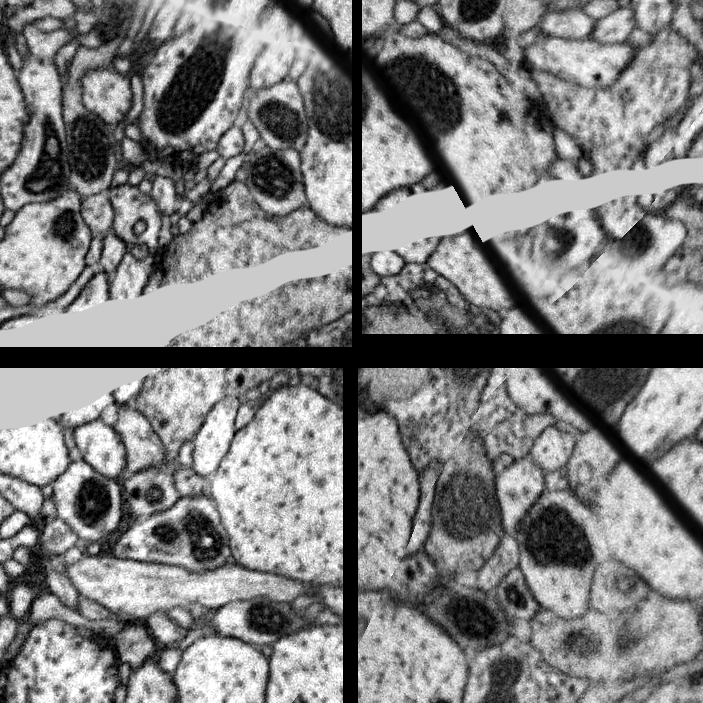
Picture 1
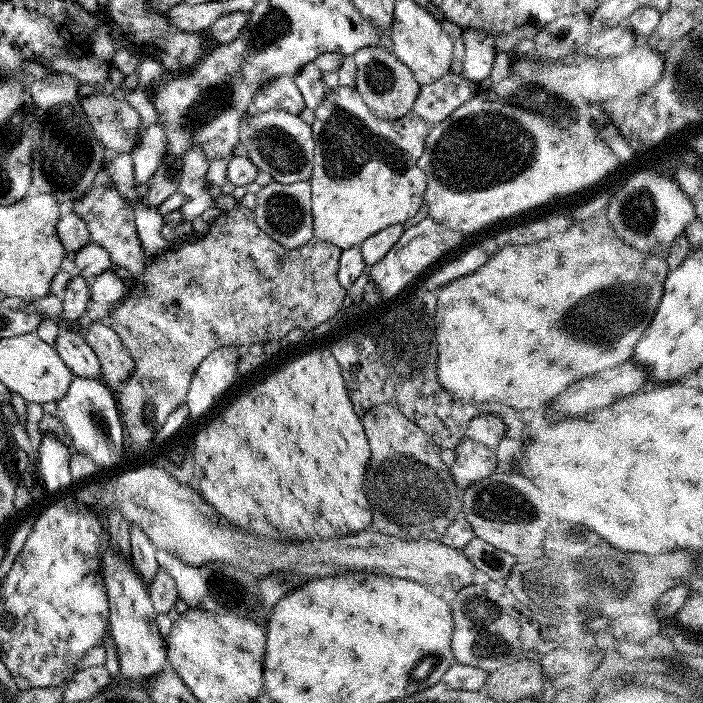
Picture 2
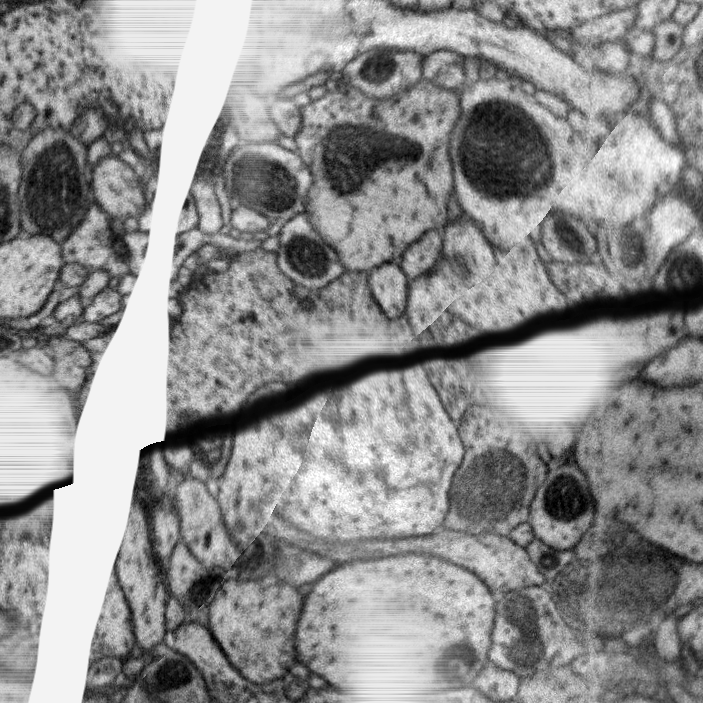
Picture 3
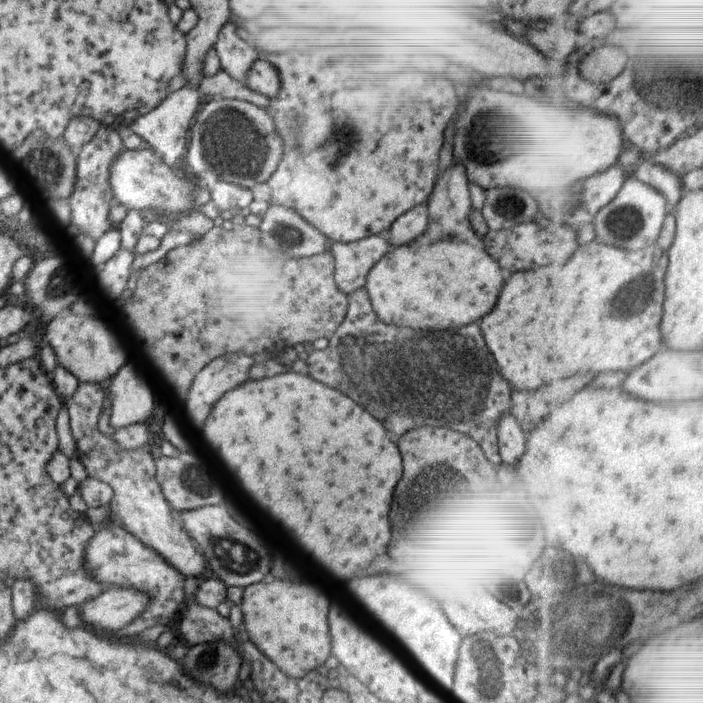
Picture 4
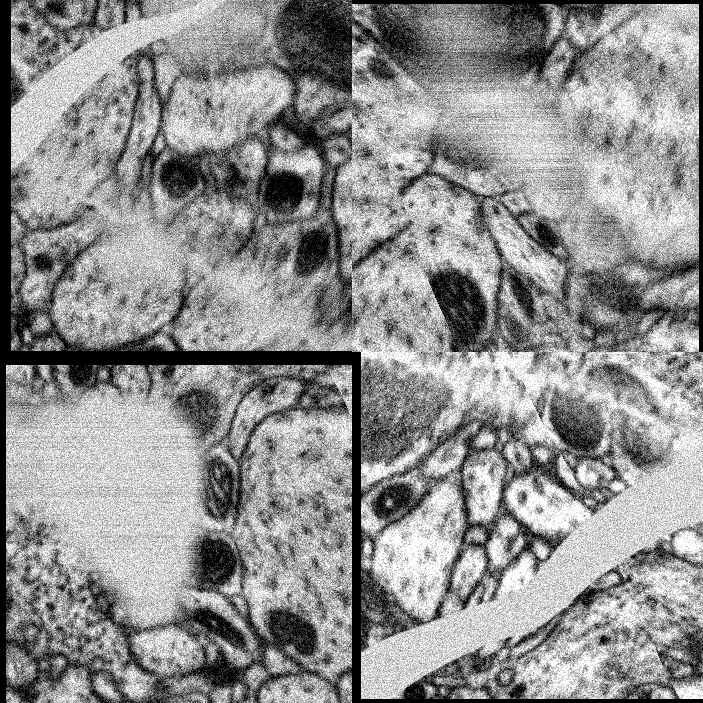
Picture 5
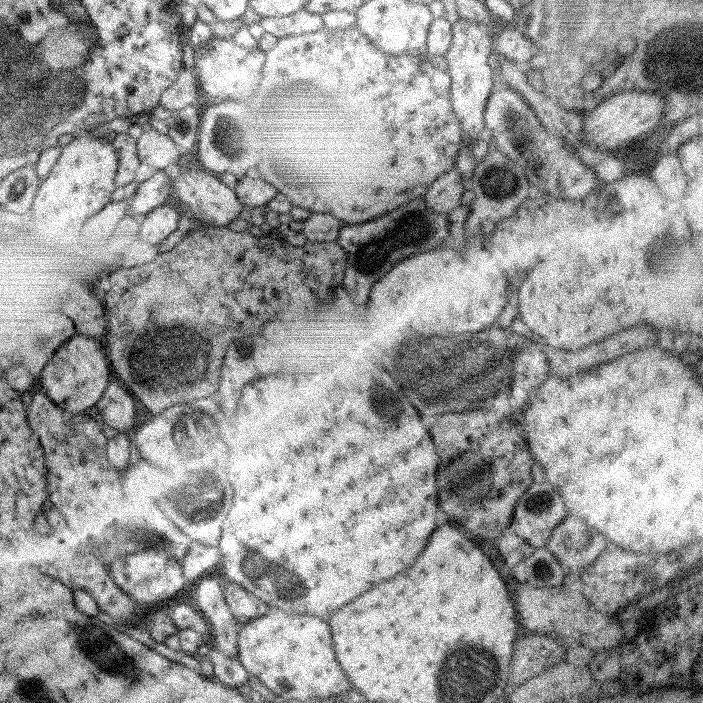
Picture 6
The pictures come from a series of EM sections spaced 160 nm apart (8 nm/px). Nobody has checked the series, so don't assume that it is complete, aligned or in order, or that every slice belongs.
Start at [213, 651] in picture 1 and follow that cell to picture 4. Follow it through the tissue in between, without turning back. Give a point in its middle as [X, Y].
[289, 622]

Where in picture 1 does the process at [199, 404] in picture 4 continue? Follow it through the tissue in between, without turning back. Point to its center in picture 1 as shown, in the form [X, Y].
[211, 442]

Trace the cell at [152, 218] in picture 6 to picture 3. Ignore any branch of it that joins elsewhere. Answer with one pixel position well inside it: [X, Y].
[104, 304]

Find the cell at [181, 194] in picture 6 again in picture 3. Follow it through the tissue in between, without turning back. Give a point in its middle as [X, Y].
[117, 188]

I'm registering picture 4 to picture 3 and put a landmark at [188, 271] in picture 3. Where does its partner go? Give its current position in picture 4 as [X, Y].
[154, 245]

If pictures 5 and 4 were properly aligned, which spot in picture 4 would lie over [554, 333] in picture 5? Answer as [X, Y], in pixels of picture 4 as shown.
[523, 684]

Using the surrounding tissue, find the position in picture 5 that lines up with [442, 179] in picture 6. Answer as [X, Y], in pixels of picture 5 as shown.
[119, 169]

